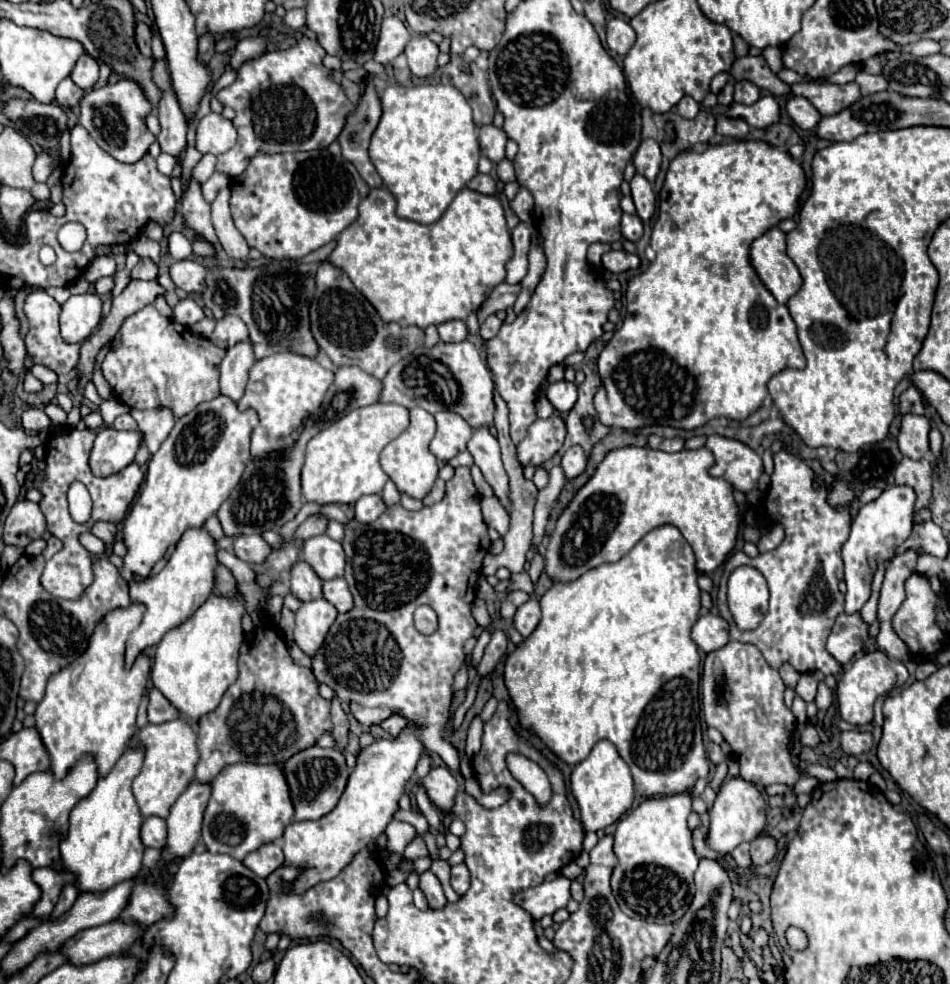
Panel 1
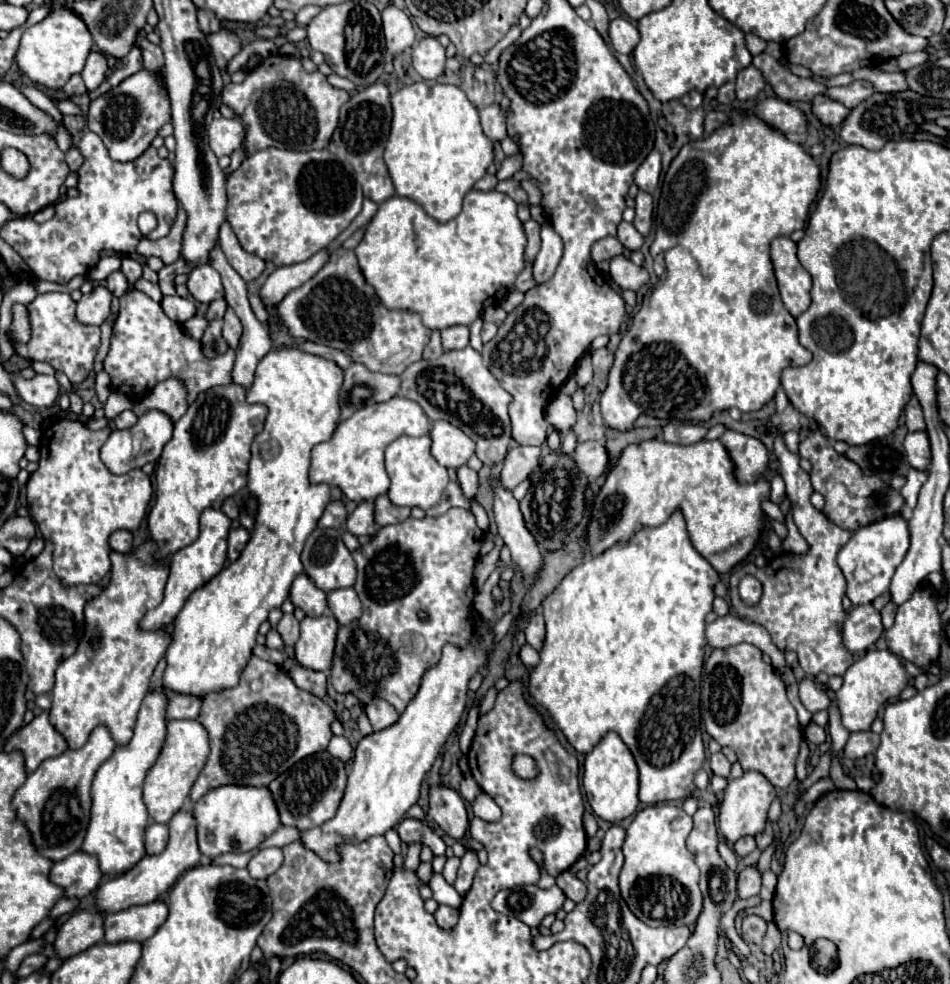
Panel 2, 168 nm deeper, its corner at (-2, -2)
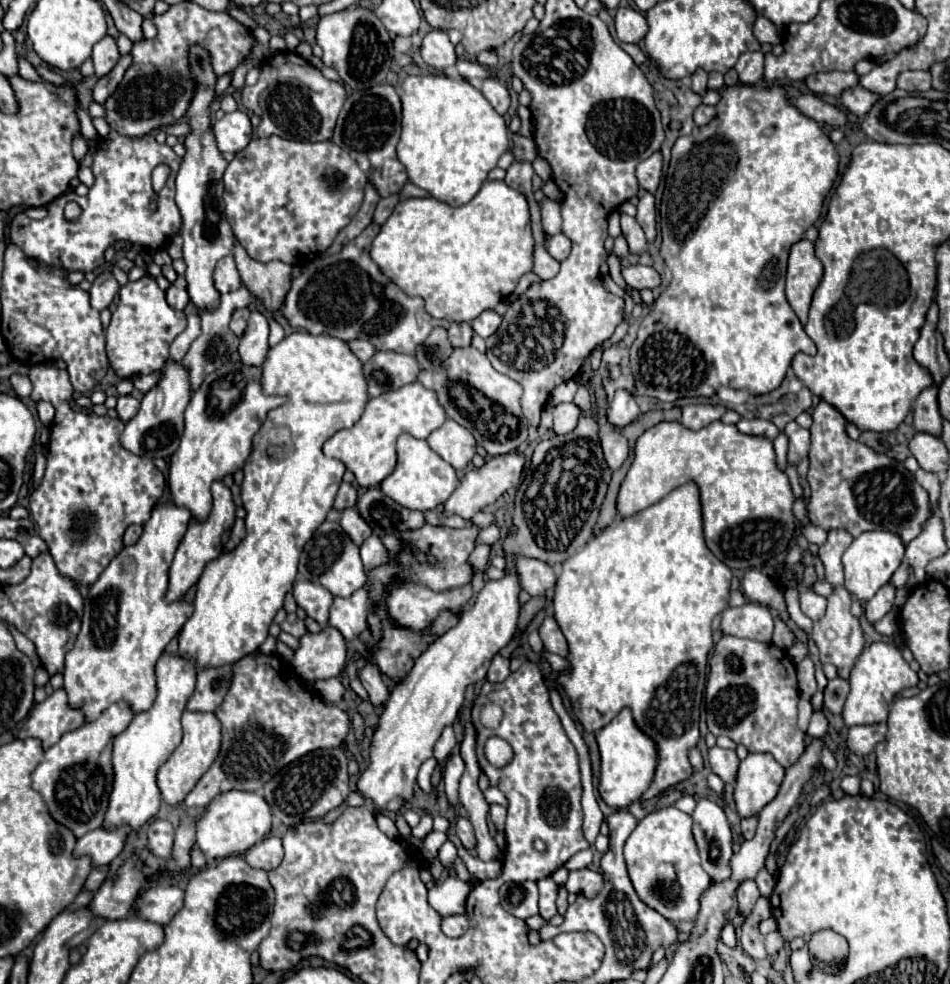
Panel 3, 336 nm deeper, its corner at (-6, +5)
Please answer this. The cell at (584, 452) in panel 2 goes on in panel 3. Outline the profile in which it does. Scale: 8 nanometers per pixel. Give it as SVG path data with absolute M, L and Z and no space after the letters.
M619 431L601 433L601 447L605 453L605 461L613 471L617 471L629 455L629 443Z

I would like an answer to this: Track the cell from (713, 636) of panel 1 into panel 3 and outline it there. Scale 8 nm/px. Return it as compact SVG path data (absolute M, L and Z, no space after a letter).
M749 601L741 607L727 607L723 611L721 631L733 637L745 637L753 641L771 641L773 617L765 605Z

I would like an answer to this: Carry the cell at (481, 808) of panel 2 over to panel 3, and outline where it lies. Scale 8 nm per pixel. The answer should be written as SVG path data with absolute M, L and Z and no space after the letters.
M491 805L489 815L491 815L491 821L493 821L493 825L497 827L497 831L503 831L503 827L505 827L505 815L507 815L507 809L505 809L505 807L501 807L501 805Z

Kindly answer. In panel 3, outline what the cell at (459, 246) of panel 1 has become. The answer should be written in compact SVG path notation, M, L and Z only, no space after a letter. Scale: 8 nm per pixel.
M485 181L479 193L461 207L451 207L433 197L399 201L379 235L373 239L371 257L409 297L423 297L425 311L431 317L469 323L515 291L519 279L533 269L533 249L535 239L525 195L505 185L505 181Z

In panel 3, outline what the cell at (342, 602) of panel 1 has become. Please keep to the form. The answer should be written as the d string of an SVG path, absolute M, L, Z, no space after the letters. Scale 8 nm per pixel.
M357 589L351 597L335 597L329 611L329 625L349 643L367 629L367 591Z

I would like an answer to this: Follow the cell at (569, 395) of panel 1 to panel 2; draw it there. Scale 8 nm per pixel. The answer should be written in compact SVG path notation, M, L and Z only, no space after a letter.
M557 392L549 406L547 406L547 412L545 412L545 420L555 426L561 434L565 434L573 424L575 424L575 408L573 408L573 402L571 402L571 396L563 394L563 392Z

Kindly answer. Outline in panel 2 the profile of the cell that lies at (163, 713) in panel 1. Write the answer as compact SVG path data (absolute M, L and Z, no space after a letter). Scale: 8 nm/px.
M169 694L167 698L167 708L165 708L165 718L175 720L175 718L197 718L197 712L201 708L201 698L197 696L185 696L185 694Z

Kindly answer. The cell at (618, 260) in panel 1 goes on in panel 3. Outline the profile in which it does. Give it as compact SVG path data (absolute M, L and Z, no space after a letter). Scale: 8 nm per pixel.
M639 263L635 265L629 265L627 269L621 271L625 283L637 291L641 289L655 289L661 285L661 277L659 273L653 269L653 267L643 267Z

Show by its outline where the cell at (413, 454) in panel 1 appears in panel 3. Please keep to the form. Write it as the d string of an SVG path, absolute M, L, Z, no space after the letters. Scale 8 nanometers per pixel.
M401 435L397 439L397 467L395 471L381 481L381 491L397 501L399 505L407 509L417 509L417 511L433 511L439 503L443 503L453 489L457 489L457 475L455 469L445 463L429 445L427 441L415 439L411 435Z

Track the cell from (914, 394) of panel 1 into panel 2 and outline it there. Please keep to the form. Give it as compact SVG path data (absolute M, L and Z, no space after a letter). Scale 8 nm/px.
M911 396L911 400L905 406L905 424L909 428L909 432L915 430L925 430L925 420L923 420L923 412L921 406L917 404L917 398Z

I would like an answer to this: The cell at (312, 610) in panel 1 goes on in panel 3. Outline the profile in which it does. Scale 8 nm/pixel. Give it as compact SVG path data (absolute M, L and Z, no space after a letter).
M325 627L321 633L307 633L301 637L301 647L291 661L293 669L303 681L337 677L347 661L347 647L341 633Z

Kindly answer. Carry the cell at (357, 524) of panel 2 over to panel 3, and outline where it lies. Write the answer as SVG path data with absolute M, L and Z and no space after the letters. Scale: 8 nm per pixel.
M345 509L341 513L341 527L357 547L361 547L363 541L367 537L371 537L369 525L365 525L365 521L361 521L361 517L357 517L357 513L353 513L353 509Z

